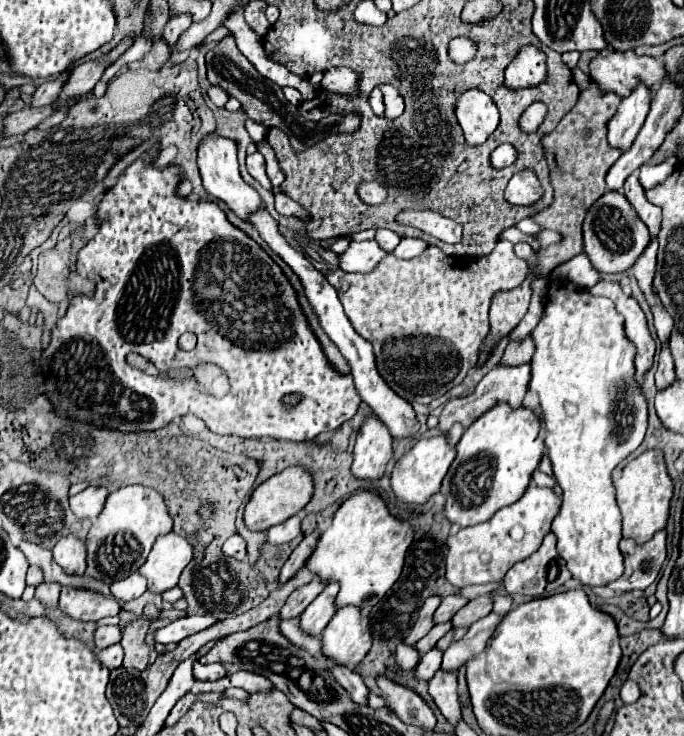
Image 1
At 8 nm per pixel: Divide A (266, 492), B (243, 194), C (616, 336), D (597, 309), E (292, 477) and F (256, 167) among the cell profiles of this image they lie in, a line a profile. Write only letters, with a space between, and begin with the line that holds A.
A E
B
C D
F

